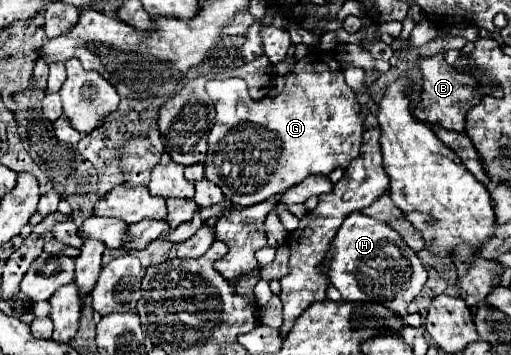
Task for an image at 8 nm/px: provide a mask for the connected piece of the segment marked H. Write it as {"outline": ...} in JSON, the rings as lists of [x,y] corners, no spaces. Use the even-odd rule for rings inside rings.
{"outline":[[[351,213],[337,231],[331,247],[321,263],[321,271],[329,283],[337,287],[343,301],[383,301],[395,299],[395,313],[407,315],[407,305],[417,297],[427,281],[427,269],[421,265],[417,253],[395,233],[387,223]]]}

